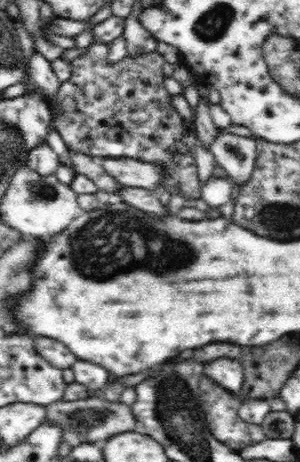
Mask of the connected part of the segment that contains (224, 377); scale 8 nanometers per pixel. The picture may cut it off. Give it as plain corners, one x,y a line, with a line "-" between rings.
219,357
204,365
204,373
226,390
240,395
241,383
244,379
243,367
238,359

